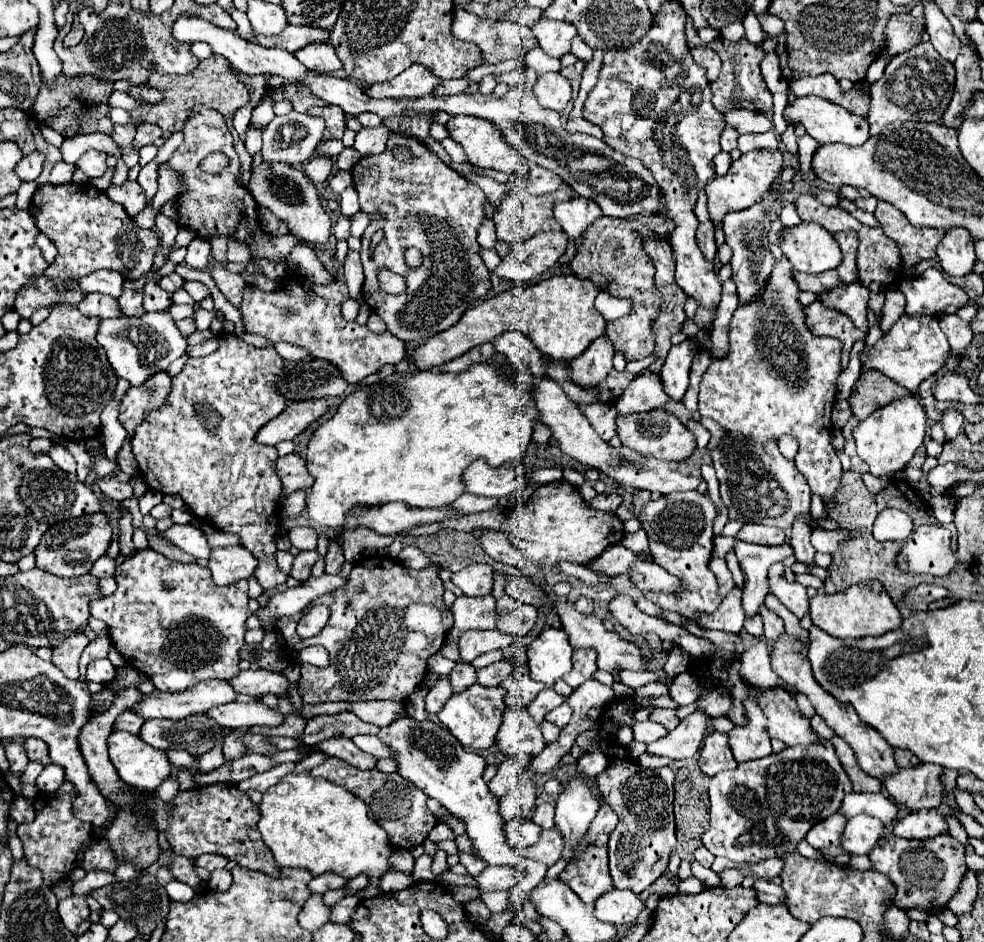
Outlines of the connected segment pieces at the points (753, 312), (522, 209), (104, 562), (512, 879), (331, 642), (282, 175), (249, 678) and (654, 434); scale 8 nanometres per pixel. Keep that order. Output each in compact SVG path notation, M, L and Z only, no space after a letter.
M780 257L760 297L756 297L756 301L748 301L746 305L738 305L738 309L732 313L732 321L728 327L730 349L726 357L712 357L710 367L702 375L698 407L702 417L714 419L728 431L740 431L744 437L760 445L772 439L780 439L782 435L794 437L798 441L798 453L794 463L798 473L806 477L812 493L820 495L826 505L834 507L834 495L840 487L842 465L834 447L830 445L830 411L836 403L836 379L842 371L842 343L838 339L814 337L814 333L810 333L806 325L806 309L800 303L798 295L800 289L792 275L792 265L786 257Z
M512 185L510 193L506 193L502 205L500 205L500 211L494 213L494 223L496 223L496 235L498 235L498 241L504 241L506 245L518 245L522 241L528 241L530 237L534 237L534 233L538 231L546 231L546 225L552 225L552 231L560 231L560 225L556 223L554 215L552 215L552 207L554 203L558 203L560 199L566 199L566 195L570 195L572 189L570 185L562 185L558 191L554 191L552 195L542 195L542 197L536 197L536 195L530 195L524 187L520 185Z
M104 555L102 559L98 559L98 561L94 563L94 567L90 569L90 573L92 573L94 577L110 577L110 575L114 573L114 569L116 569L116 559Z
M488 865L476 877L476 881L484 891L500 891L500 889L512 889L520 877L522 877L522 871L510 869L510 865Z
M392 557L364 559L354 565L348 583L330 593L330 597L320 597L330 603L328 627L316 639L330 655L328 667L314 667L302 663L300 695L306 703L316 705L322 701L362 701L362 699L394 699L406 701L406 697L422 683L426 675L426 661L434 655L446 639L446 631L452 627L452 613L442 603L442 579L438 577L440 565L430 563L426 569L410 569L396 563Z
M260 163L256 169L252 169L252 177L248 183L248 189L254 197L254 201L258 203L258 207L268 209L270 213L274 213L280 221L284 221L288 225L288 231L302 239L304 243L310 245L324 245L330 237L330 217L324 209L324 205L320 203L320 195L318 189L314 185L314 181L310 181L310 177L296 169L294 165L286 165L286 163Z
M264 669L240 671L228 683L234 687L236 693L246 693L252 697L260 697L266 693L282 695L282 693L288 693L292 685L284 673L274 673L274 671L264 671Z
M654 409L646 413L634 413L626 417L616 417L616 435L620 437L622 445L644 453L646 457L658 457L662 461L684 461L692 455L696 441L694 435L666 409Z

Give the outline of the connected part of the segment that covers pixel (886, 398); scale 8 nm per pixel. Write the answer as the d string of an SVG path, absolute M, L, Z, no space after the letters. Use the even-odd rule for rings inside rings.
M866 371L858 381L858 389L850 399L850 407L852 407L852 413L860 421L864 421L870 413L874 413L874 409L880 409L898 397L912 397L912 395L914 393L910 393L908 389L902 389L898 383L890 381L882 373Z

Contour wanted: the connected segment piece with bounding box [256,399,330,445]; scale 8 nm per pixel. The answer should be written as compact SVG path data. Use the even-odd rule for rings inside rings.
M326 399L290 403L276 419L268 421L258 433L256 441L262 445L276 445L286 439L296 439L310 423L318 421L330 411Z

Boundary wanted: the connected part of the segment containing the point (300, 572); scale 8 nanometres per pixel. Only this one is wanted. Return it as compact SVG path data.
M310 549L310 551L300 551L294 559L294 565L292 565L292 571L290 571L290 577L294 577L296 581L306 581L310 577L310 571L312 571L312 565L320 559L318 551L316 549Z

